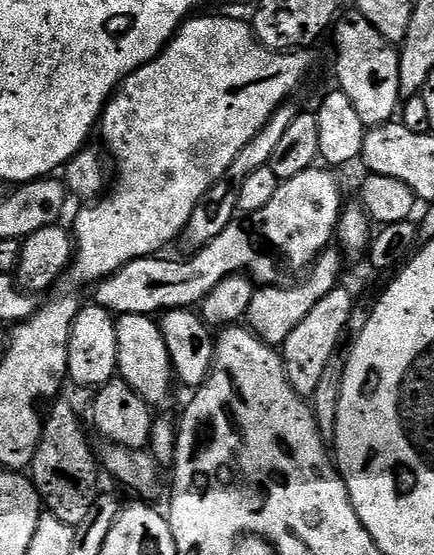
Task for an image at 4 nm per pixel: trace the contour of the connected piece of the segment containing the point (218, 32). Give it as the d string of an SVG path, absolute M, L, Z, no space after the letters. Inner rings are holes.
M191 16L183 21L178 26L178 32L171 37L169 43L163 47L158 56L153 57L148 64L141 65L136 72L129 73L126 80L115 89L113 97L106 104L106 110L102 112L100 134L102 133L107 147L110 148L111 155L114 156L114 165L118 168L118 178L115 181L113 178L112 188L105 196L87 204L90 205L87 209L80 210L78 218L75 219L74 225L72 224L74 259L70 262L68 281L70 277L70 281L74 285L91 284L90 286L93 286L99 281L105 281L116 271L120 271L122 265L132 263L141 257L153 257L161 254L165 250L162 249L165 245L170 245L173 241L175 244L181 238L182 232L186 230L188 219L192 219L192 211L202 202L204 195L208 195L208 191L222 178L224 171L228 171L228 167L232 167L232 159L236 159L236 155L240 155L240 151L244 151L244 147L248 147L248 143L252 143L252 139L256 139L256 135L268 124L276 110L293 98L290 96L297 91L298 84L309 75L310 68L314 65L313 59L306 51L265 49L263 45L258 43L253 28L247 22L245 25L244 22L237 21L234 17L198 16Z

